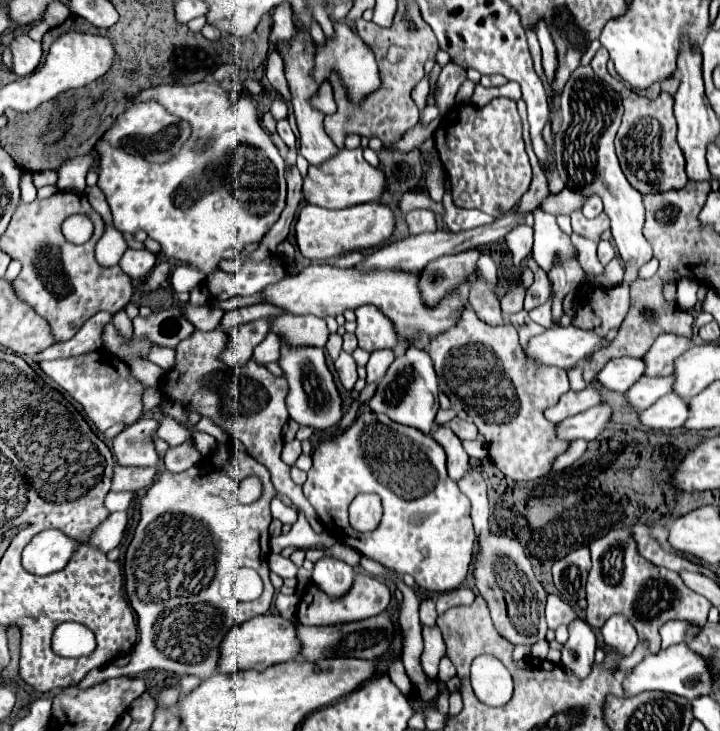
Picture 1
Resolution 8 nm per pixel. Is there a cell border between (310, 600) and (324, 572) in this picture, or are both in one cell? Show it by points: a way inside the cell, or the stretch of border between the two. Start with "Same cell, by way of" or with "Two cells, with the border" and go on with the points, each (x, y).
Two cells, with the border (311, 581), (326, 596), (329, 596), (329, 599), (339, 600), (348, 595), (350, 588), (354, 585), (355, 574)

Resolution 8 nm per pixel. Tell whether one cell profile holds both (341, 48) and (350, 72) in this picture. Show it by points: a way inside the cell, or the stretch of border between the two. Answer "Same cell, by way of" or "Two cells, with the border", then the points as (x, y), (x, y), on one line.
Same cell, by way of (346, 65)

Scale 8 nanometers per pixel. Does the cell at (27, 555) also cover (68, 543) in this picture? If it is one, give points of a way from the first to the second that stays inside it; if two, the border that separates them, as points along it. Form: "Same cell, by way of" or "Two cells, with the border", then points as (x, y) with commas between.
Same cell, by way of (47, 550)

